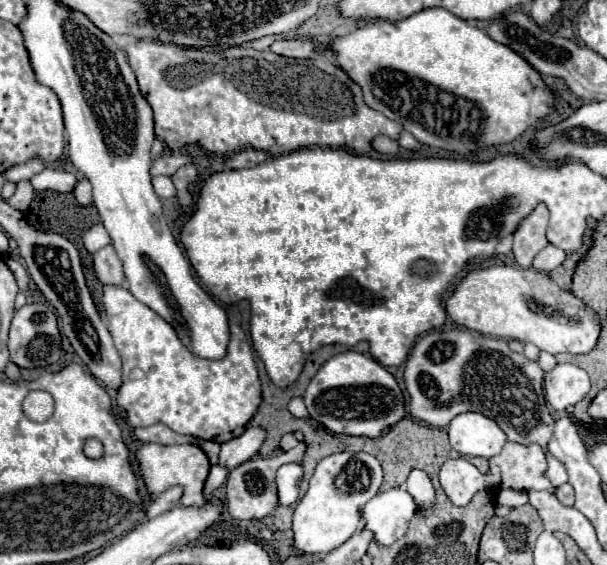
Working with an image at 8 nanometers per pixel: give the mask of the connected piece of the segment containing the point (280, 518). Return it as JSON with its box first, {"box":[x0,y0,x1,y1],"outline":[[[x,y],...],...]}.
{"box":[273,506,293,530],"outline":[[[277,506],[275,512],[273,512],[273,522],[279,530],[289,530],[291,528],[291,514],[293,514],[293,508],[291,506]]]}

